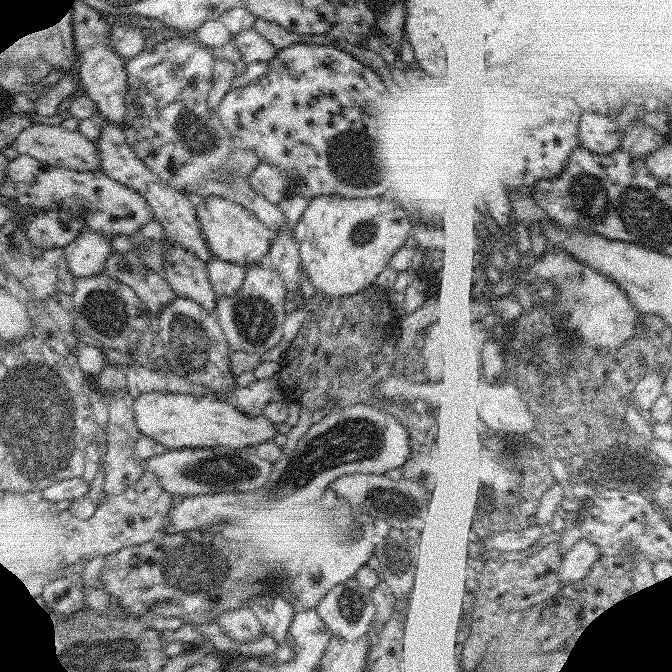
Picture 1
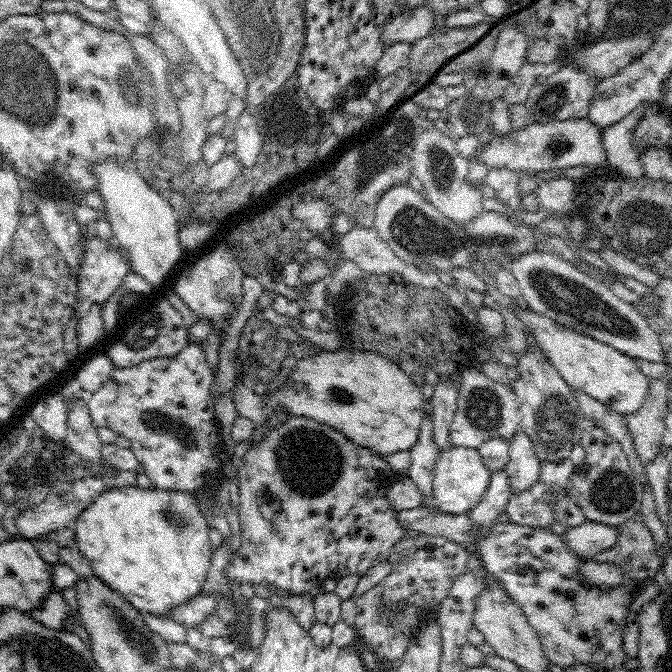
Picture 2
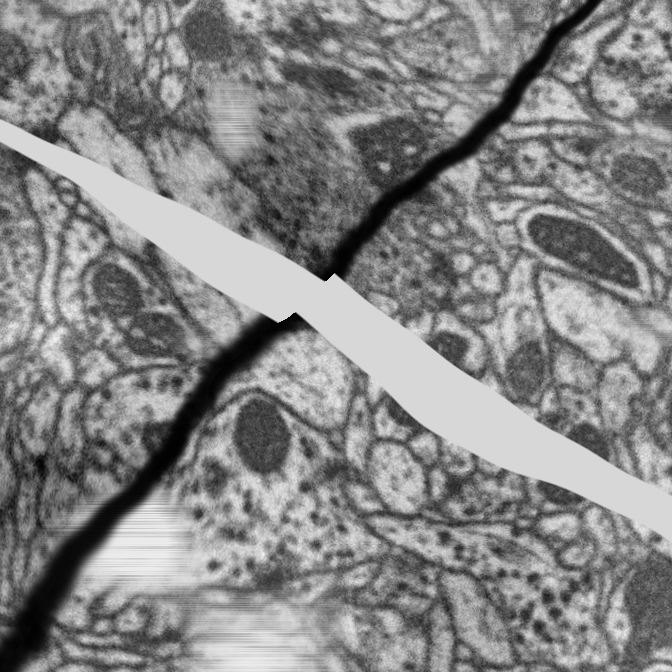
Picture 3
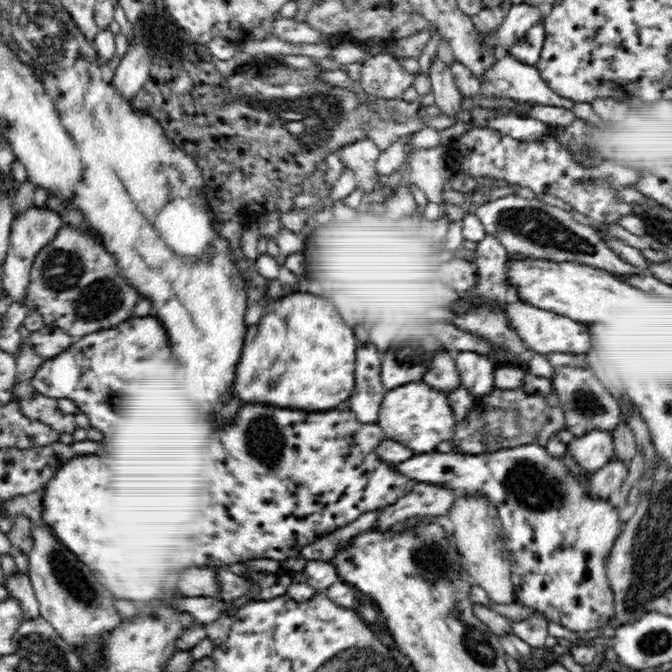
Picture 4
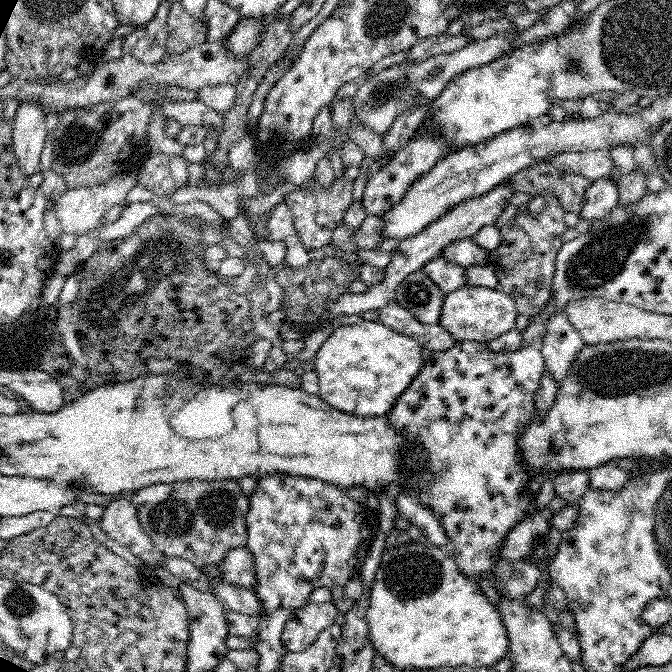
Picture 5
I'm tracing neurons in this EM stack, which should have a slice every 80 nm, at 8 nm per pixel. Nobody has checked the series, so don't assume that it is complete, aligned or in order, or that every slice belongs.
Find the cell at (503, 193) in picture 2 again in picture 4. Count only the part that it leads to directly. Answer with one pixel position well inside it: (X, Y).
(448, 98)

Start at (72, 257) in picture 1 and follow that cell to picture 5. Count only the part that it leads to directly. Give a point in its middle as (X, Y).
(602, 195)

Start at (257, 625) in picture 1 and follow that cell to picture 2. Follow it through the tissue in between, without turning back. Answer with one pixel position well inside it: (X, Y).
(659, 163)

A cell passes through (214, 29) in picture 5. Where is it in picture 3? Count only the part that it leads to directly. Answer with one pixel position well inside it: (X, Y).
(579, 55)

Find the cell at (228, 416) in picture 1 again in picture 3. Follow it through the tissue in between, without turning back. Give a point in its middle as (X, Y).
(604, 328)

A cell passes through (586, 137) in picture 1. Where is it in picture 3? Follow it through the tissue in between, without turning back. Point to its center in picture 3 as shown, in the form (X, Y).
(95, 367)

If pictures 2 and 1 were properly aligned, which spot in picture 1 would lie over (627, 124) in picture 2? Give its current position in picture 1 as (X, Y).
(281, 630)

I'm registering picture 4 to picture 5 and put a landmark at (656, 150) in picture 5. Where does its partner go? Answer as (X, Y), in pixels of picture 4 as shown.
(666, 469)

